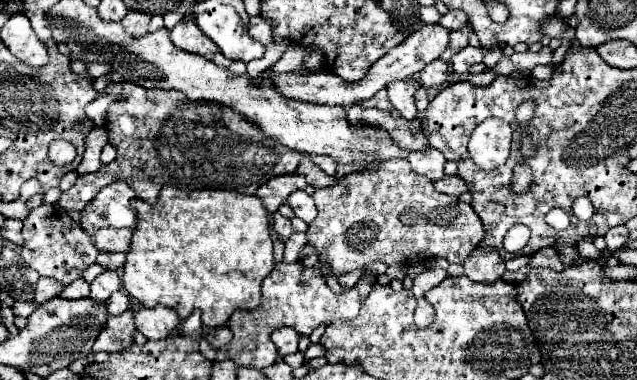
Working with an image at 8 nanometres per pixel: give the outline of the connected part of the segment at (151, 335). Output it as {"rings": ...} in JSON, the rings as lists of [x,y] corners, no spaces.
{"rings":[[[135,302],[131,304],[131,308],[135,310],[137,330],[143,332],[143,336],[149,340],[165,340],[181,324],[181,318],[171,308],[143,308]]]}

